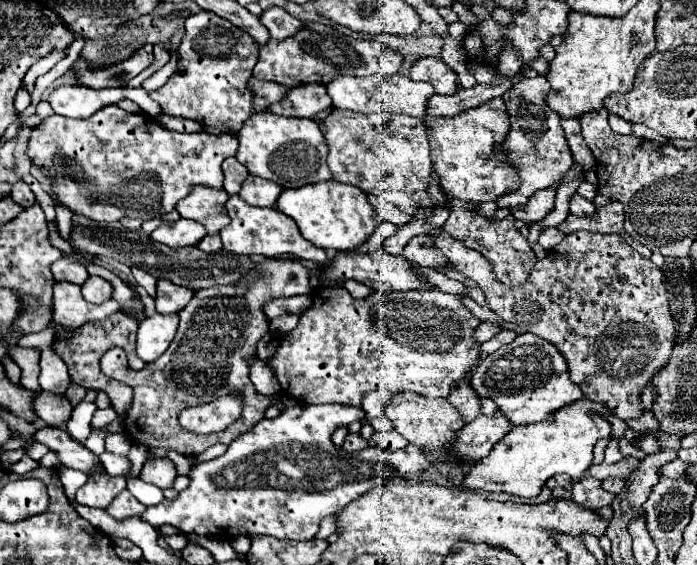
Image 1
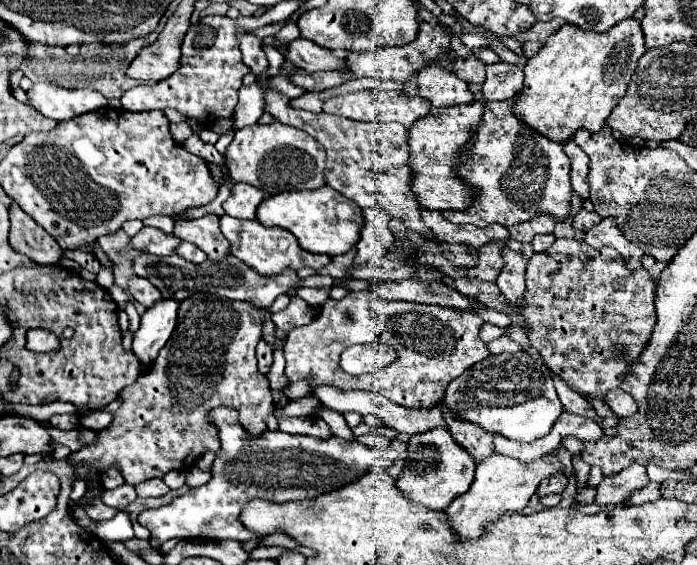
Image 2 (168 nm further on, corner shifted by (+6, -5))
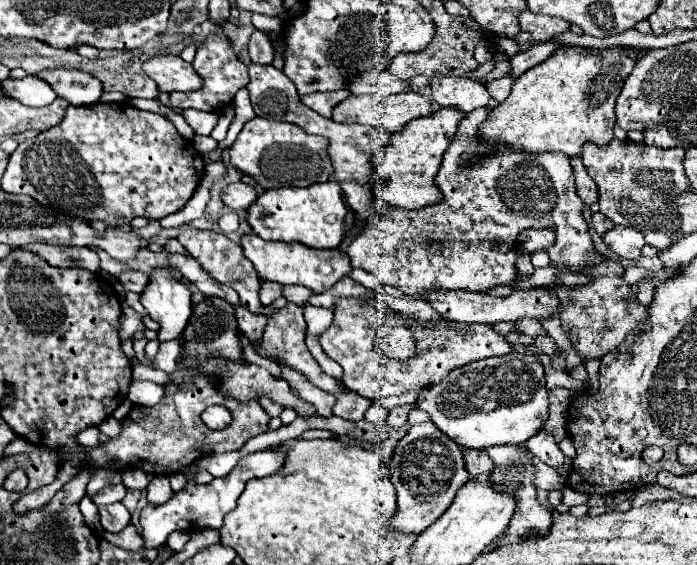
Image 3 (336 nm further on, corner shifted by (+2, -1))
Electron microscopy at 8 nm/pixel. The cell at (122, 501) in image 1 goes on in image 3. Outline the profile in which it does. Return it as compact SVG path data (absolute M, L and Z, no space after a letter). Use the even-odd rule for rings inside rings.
M120 483L120 485L112 485L112 487L104 487L92 501L96 503L96 505L110 505L110 503L116 503L116 501L122 501L124 497L126 497L126 493L128 493L128 489L126 489L126 485L124 483Z

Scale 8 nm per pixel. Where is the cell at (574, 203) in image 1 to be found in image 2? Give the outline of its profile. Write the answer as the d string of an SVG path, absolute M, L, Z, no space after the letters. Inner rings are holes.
M582 209L582 211L574 217L572 225L574 225L574 229L588 231L588 229L592 229L594 225L598 225L600 221L602 221L602 219L600 219L600 215L598 215L596 211L586 211L586 209Z

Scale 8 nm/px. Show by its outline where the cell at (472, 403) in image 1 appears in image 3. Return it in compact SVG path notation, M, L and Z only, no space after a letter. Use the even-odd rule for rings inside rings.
M462 449L462 451L464 451L464 461L466 461L466 469L470 473L470 479L478 477L480 473L490 473L492 471L492 459L488 457L486 449L484 451Z

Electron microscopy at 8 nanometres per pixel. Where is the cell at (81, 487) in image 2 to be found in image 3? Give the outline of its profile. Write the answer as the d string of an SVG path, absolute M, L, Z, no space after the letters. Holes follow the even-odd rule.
M86 495L79 503L80 511L84 517L85 523L95 532L101 536L103 529L100 524L100 517L98 508L91 499Z

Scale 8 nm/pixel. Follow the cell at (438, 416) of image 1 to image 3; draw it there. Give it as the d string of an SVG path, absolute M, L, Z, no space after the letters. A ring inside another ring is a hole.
M288 303L286 307L282 307L280 311L272 313L268 317L268 325L266 325L266 331L264 331L264 347L266 349L260 349L260 353L264 357L270 357L270 359L276 359L280 357L284 363L288 363L290 367L298 369L300 373L304 373L316 387L336 395L336 393L342 393L342 391L348 391L348 387L344 387L342 381L322 373L322 369L318 367L318 363L314 361L314 357L310 355L306 343L304 343L304 337L306 337L306 321L304 321L304 311L300 305L296 303Z

